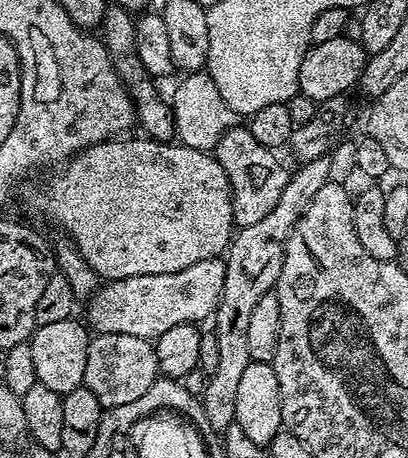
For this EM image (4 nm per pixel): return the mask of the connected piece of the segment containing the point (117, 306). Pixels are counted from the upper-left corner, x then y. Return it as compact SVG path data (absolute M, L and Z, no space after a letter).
M219 258L193 262L193 266L177 270L177 274L141 274L109 280L86 301L85 320L95 334L129 334L151 342L173 326L214 317L224 286L225 263Z

